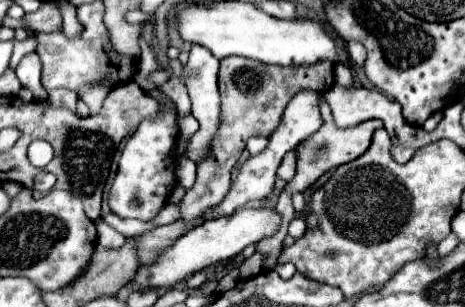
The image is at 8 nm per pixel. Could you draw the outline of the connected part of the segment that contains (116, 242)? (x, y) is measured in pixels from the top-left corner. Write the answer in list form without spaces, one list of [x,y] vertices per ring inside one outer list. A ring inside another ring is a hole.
[[[98,218],[94,224],[98,230],[98,244],[106,248],[120,248],[126,242],[126,238],[120,232],[116,232],[112,226],[108,226],[102,218]]]

